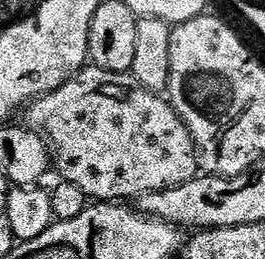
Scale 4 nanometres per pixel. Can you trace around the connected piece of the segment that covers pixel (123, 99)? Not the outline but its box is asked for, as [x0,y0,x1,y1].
[25,80,193,203]

